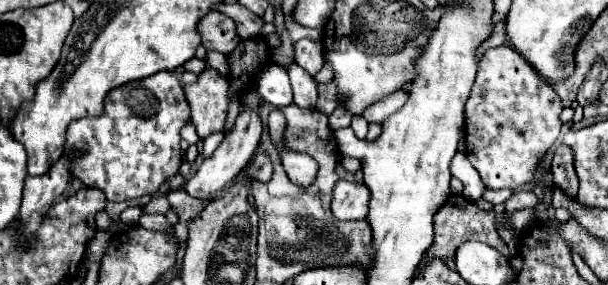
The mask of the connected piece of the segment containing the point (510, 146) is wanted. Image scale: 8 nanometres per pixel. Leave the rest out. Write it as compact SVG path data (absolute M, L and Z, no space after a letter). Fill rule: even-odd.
M510 45L486 51L482 61L478 63L476 81L466 101L466 153L488 189L514 191L534 179L532 171L536 171L538 163L546 157L560 135L560 111L562 103L558 93L544 79L540 79L536 71L524 61L524 57L514 53Z

